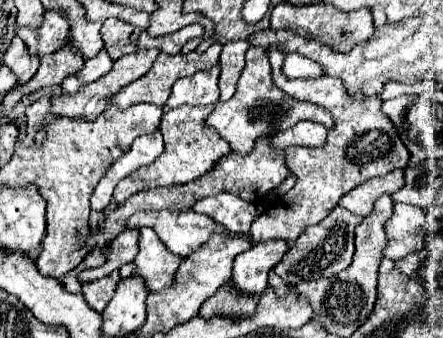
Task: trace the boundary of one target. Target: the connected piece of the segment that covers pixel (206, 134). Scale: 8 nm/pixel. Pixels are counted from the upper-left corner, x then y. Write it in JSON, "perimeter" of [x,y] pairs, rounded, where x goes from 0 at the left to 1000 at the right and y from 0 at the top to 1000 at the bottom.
{"perimeter":[[[427,311],[377,328],[363,358],[363,399],[372,411],[372,447],[354,464],[354,476],[345,476],[345,488],[318,494],[300,518],[282,524],[260,553],[255,589],[273,607],[296,577],[314,571],[318,559],[427,541],[427,536],[440,536],[445,524],[463,518],[472,500],[481,500],[481,482],[490,482],[499,464],[508,464],[521,447],[521,435],[512,429],[512,417],[503,417],[490,399],[490,388],[467,376],[463,352],[476,328],[481,328],[481,317],[427,317]]]}

